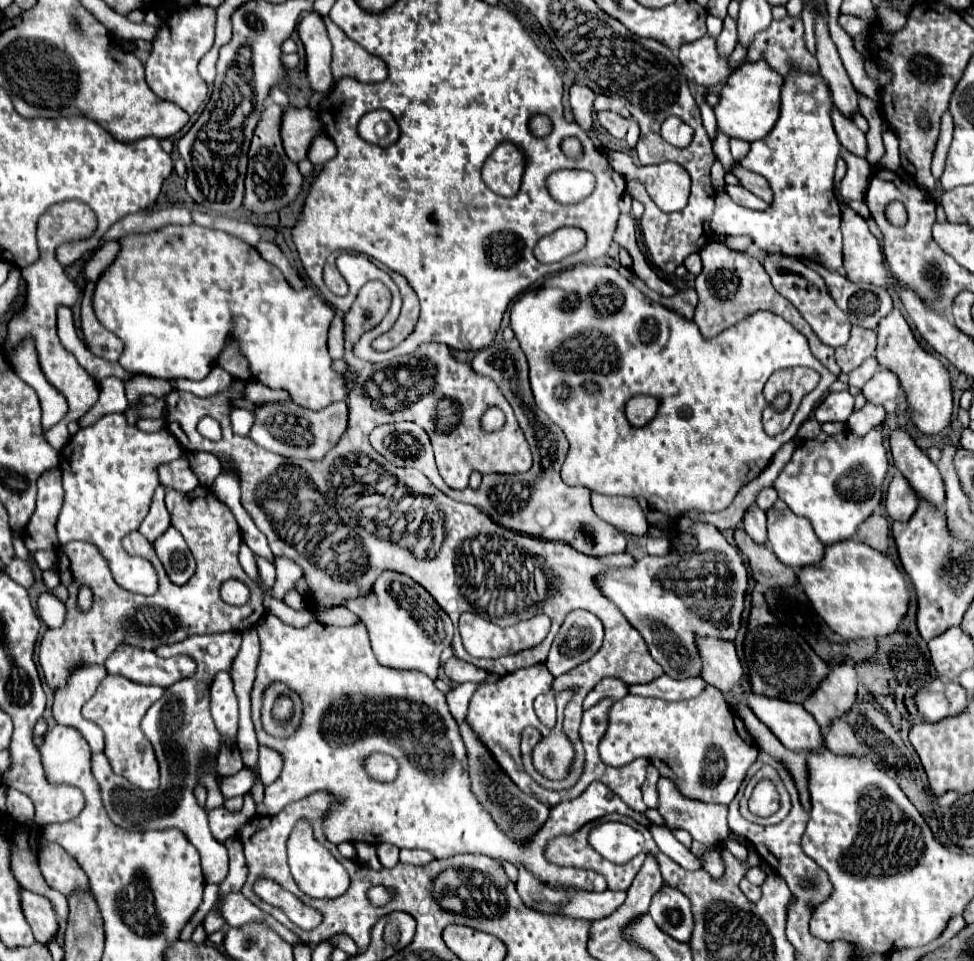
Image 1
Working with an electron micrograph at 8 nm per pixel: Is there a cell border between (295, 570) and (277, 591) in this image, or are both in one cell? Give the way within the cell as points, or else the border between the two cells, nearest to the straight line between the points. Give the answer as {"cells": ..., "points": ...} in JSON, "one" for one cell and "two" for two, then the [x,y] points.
{"cells":"one","points":[[284,579]]}

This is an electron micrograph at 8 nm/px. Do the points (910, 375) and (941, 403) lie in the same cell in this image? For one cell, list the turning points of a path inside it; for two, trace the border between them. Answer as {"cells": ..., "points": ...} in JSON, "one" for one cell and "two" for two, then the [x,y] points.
{"cells":"one","points":[[930,384]]}

